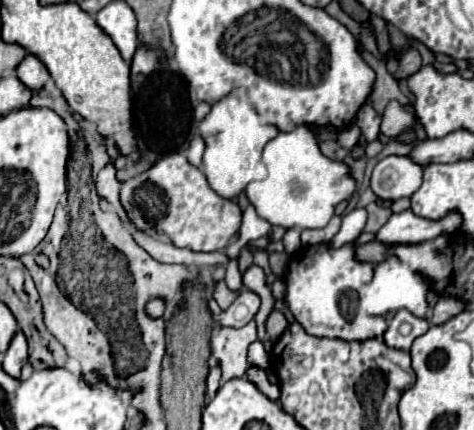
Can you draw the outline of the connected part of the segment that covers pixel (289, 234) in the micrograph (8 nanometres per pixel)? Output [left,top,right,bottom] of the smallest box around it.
[283,228,301,254]

